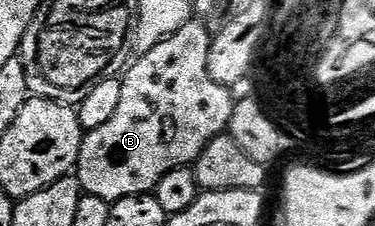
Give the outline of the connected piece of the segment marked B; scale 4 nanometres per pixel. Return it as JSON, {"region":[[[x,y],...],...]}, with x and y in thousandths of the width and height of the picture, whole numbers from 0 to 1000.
{"region":[[[509,88],[493,97],[480,128],[459,142],[459,159],[448,159],[427,195],[416,195],[416,212],[405,212],[405,230],[360,252],[360,274],[344,279],[341,305],[323,332],[325,385],[320,389],[320,465],[309,478],[299,531],[288,531],[288,549],[267,549],[267,566],[237,580],[221,606],[219,650],[208,677],[208,730],[203,739],[203,783],[208,819],[219,827],[227,854],[245,867],[267,867],[280,894],[317,894],[323,876],[349,876],[365,858],[397,858],[419,845],[427,796],[437,779],[448,779],[448,761],[459,761],[483,735],[507,735],[533,690],[533,673],[544,673],[544,655],[576,602],[605,588],[613,518],[621,504],[621,478],[629,456],[613,416],[611,381],[589,381],[565,345],[555,301],[555,265],[560,261],[560,190],[565,181],[565,133],[547,115],[547,93]]]}

